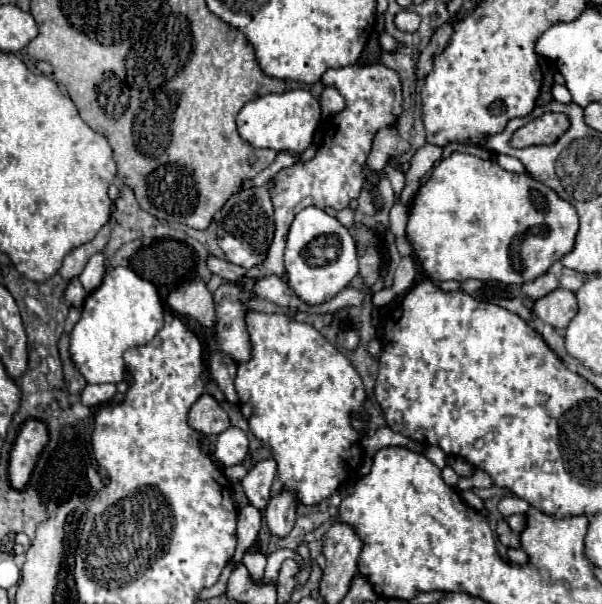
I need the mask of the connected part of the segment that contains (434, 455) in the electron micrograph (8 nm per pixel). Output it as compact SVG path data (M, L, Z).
M428 446L426 452L424 452L424 456L426 456L432 464L436 464L438 468L444 468L444 466L446 466L446 454L444 454L438 446Z

